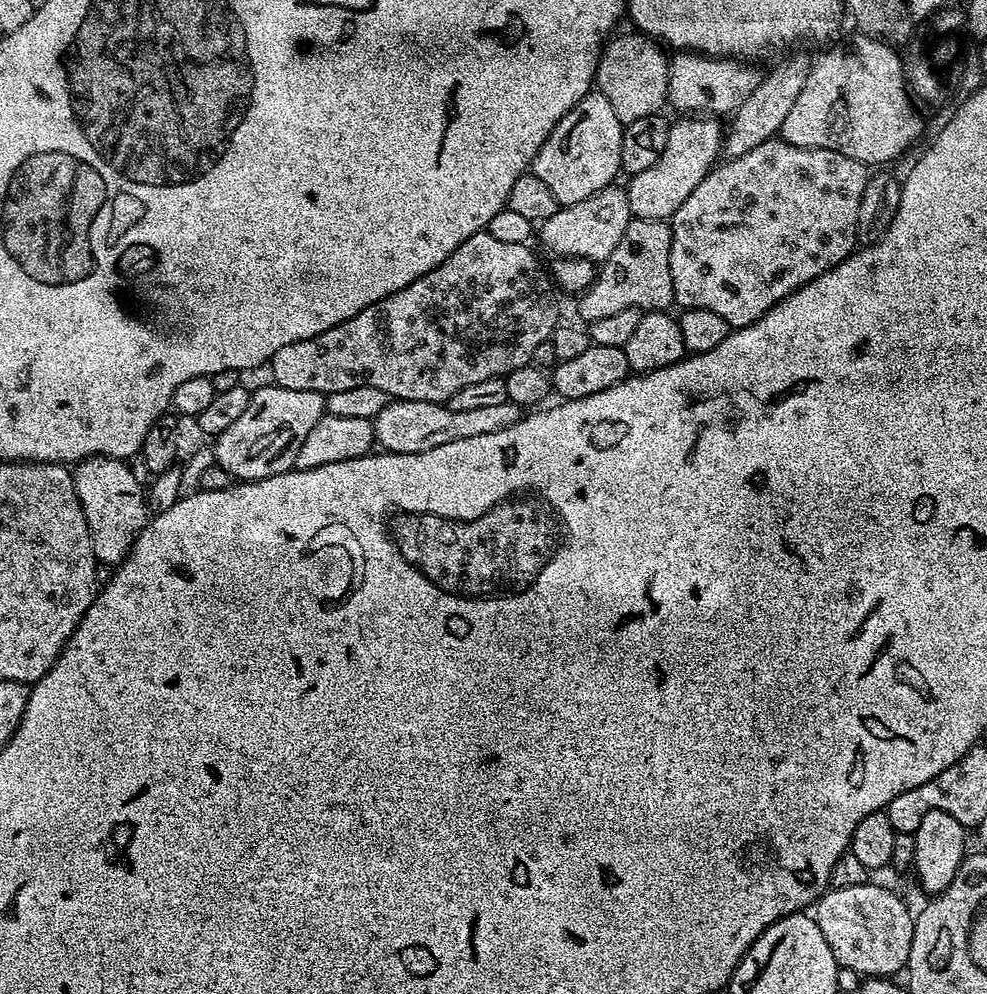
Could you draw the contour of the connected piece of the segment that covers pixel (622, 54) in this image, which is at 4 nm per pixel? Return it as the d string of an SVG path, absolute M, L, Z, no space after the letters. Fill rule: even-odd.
M635 30L625 36L613 35L604 45L600 62L596 67L595 91L610 102L614 114L623 125L638 122L638 118L650 118L668 104L668 61L665 49L652 37Z

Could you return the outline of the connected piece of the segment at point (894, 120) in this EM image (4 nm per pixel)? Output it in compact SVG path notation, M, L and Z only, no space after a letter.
M856 34L853 40L836 44L829 52L815 57L808 71L806 86L802 86L794 107L782 121L779 139L799 148L834 150L838 154L846 154L846 158L854 158L869 166L888 166L896 161L921 139L920 132L922 136L926 124L922 116L920 120L920 112L915 108L917 105L904 78L904 60L892 48L895 47L891 43L875 36Z

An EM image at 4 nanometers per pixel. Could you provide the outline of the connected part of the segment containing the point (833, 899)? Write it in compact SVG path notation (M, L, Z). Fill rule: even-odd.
M869 882L862 886L842 888L829 887L814 905L814 919L822 938L830 945L830 951L841 968L850 969L859 976L890 978L907 967L910 947L913 941L915 917L909 912L905 902L884 886Z

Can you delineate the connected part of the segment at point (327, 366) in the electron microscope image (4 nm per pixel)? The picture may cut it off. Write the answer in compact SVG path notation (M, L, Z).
M487 230L474 234L446 258L430 274L418 278L418 282L410 282L402 290L382 298L382 302L374 302L374 306L366 306L354 318L346 318L346 322L338 322L338 326L330 326L330 330L322 330L322 334L314 334L314 338L306 338L302 342L290 342L290 346L282 346L278 354L274 354L270 361L272 368L271 383L286 390L314 390L329 393L338 390L354 390L354 386L375 386L393 400L417 400L418 402L434 402L442 404L448 401L458 390L466 390L466 386L474 386L474 382L486 382L486 378L503 378L518 370L524 364L532 363L534 350L540 344L549 343L552 332L561 323L562 317L556 309L556 292L554 281L544 268L540 260L531 252L528 244L518 242L502 242L494 238Z

